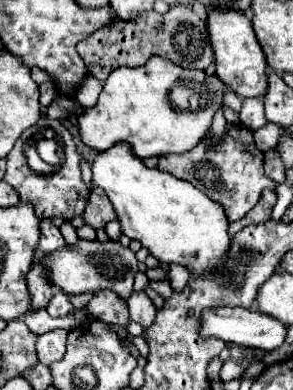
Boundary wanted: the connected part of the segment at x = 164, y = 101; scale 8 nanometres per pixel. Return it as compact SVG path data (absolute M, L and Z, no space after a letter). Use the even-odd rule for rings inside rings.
M153 56L145 66L129 68L121 66L109 74L103 84L103 90L93 108L87 108L79 114L77 126L81 140L95 152L105 152L117 142L127 142L129 150L137 158L161 156L167 152L183 154L201 142L201 138L211 128L211 118L215 110L222 106L225 84L217 76L205 76L201 70L183 70L171 64L165 58ZM194 81L205 84L213 96L212 104L199 108L195 112L181 112L171 108L169 92L175 82Z

